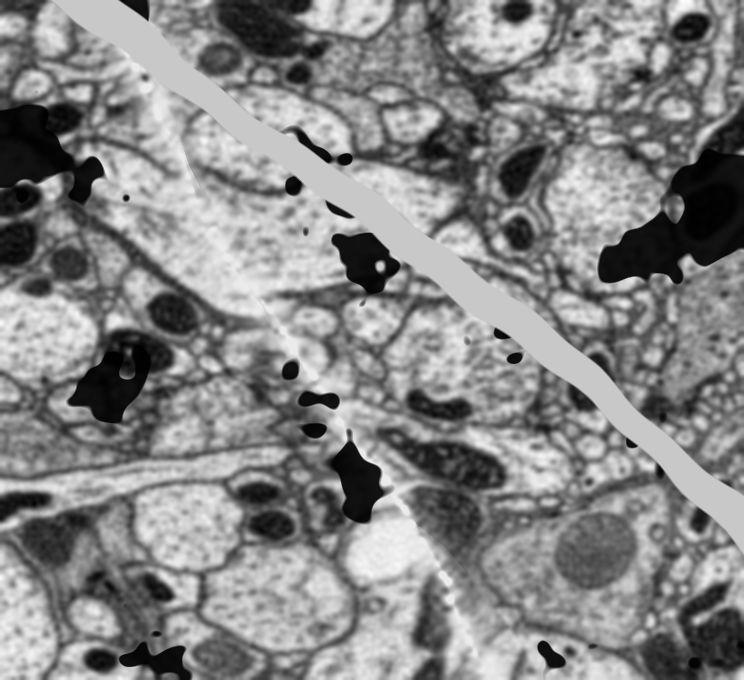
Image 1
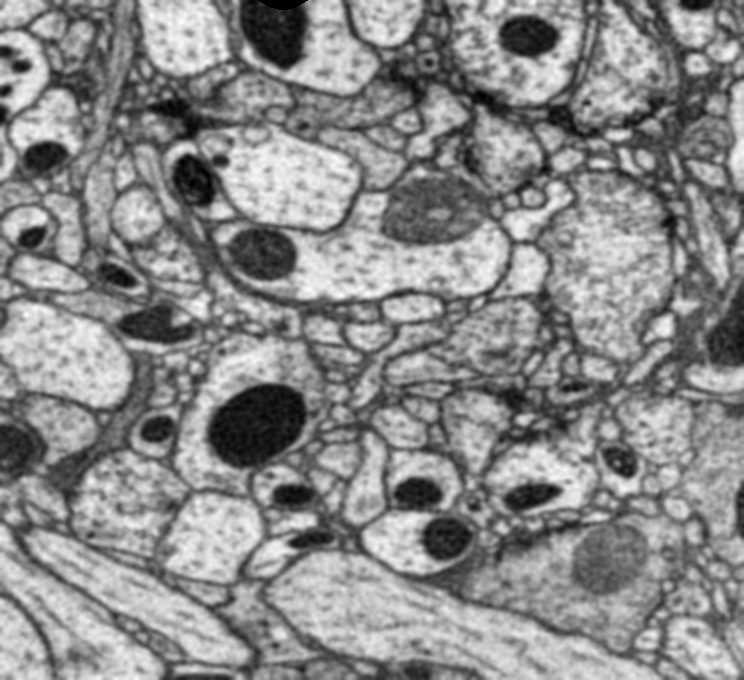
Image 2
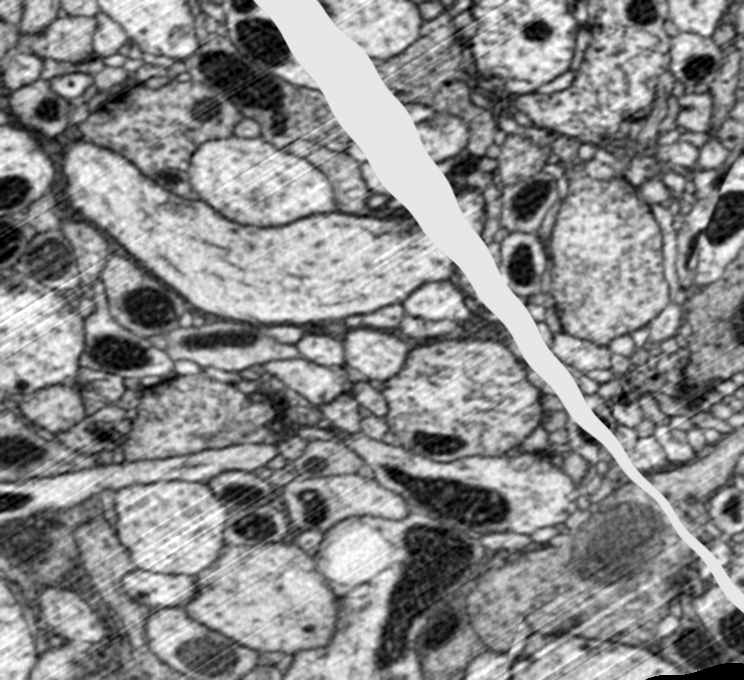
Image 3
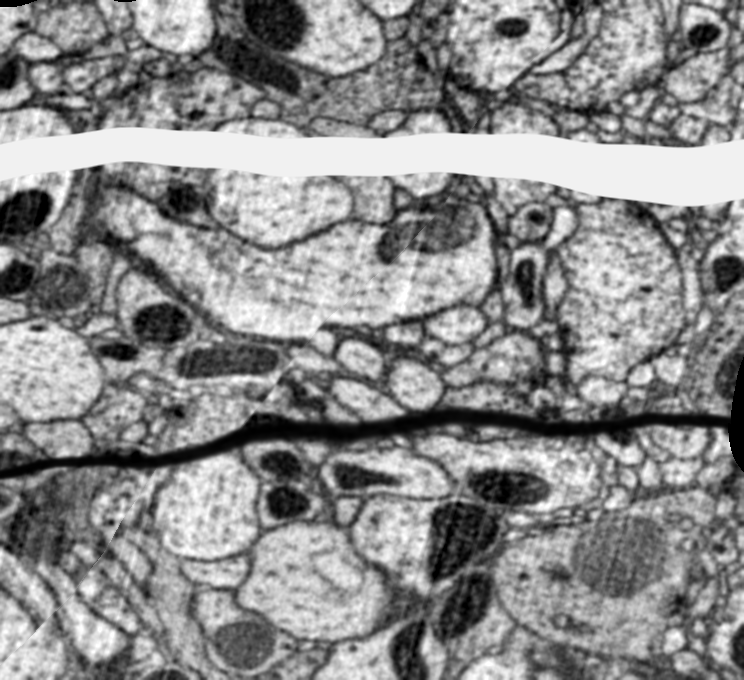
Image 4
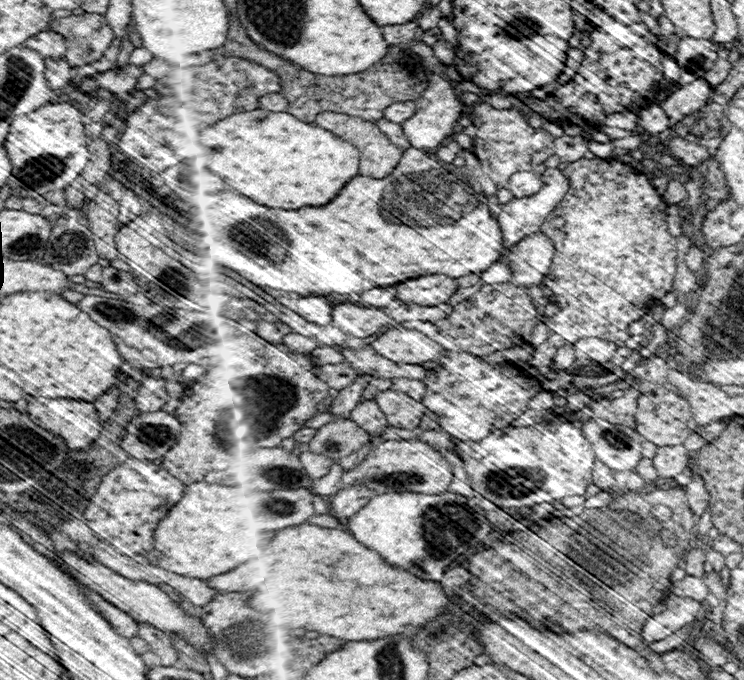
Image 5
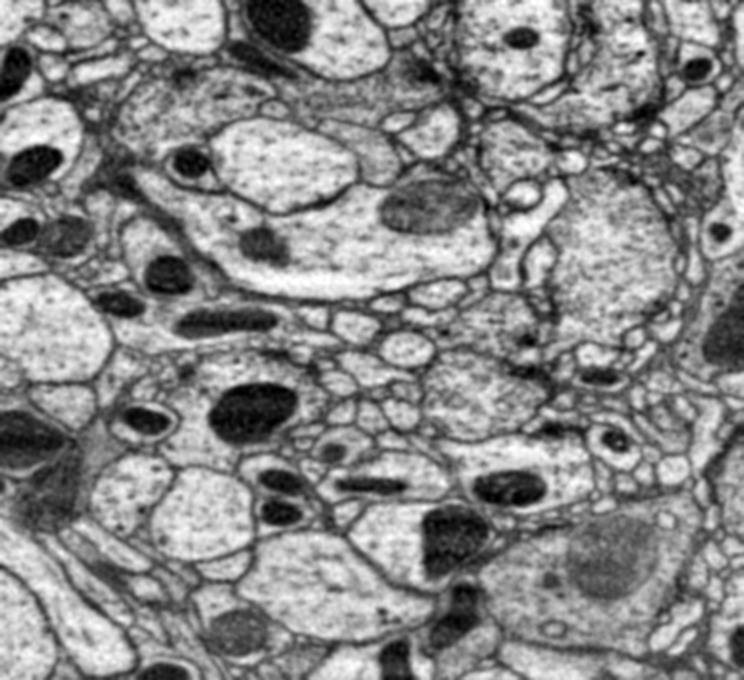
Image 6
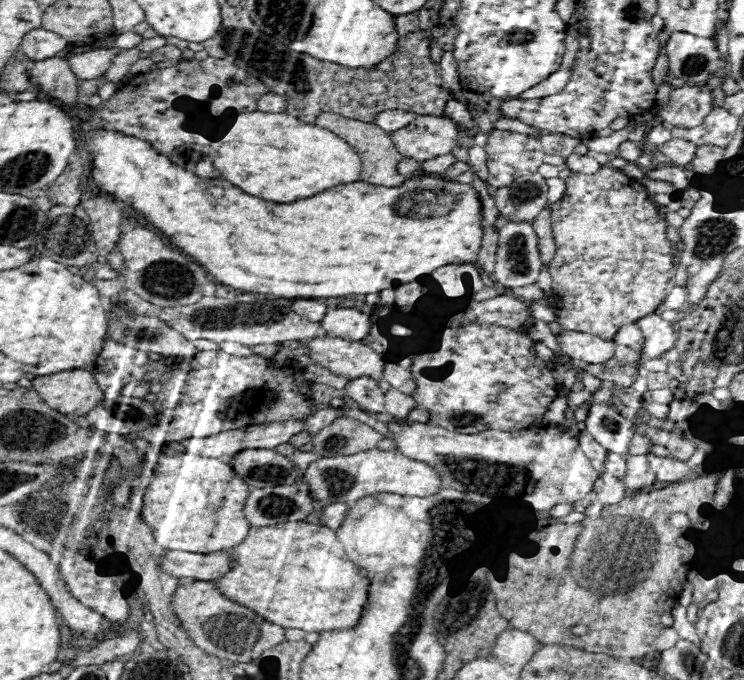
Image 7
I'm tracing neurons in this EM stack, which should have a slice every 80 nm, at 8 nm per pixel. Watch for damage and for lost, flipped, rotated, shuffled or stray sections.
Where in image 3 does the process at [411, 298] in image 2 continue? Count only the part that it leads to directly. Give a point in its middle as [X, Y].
[444, 301]

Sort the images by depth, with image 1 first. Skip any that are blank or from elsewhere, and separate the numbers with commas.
1, 3, 7, 4, 6, 5, 2

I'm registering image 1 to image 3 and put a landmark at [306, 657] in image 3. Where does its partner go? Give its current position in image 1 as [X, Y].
[329, 658]

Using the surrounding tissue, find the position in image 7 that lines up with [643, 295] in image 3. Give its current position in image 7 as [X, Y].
[647, 282]

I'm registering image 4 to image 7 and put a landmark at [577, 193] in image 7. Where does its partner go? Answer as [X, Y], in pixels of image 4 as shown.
[587, 223]

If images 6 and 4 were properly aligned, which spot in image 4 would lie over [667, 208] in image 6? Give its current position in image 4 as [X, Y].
[677, 245]

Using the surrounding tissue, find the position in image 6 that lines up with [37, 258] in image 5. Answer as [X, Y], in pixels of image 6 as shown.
[35, 248]

